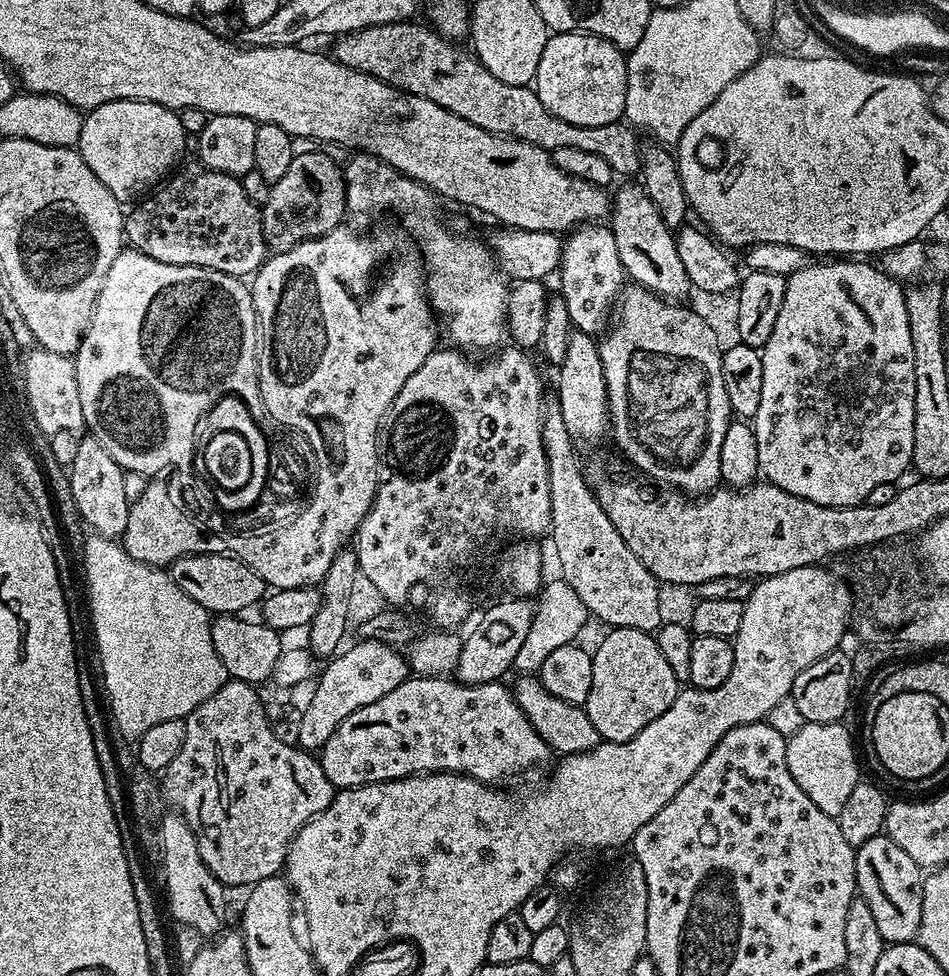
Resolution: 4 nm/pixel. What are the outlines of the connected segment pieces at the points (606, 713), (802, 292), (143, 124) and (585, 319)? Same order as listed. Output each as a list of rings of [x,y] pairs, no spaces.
[[[612,628],[605,632],[608,633],[604,641],[592,652],[594,679],[590,682],[588,701],[582,707],[590,722],[594,722],[601,741],[626,742],[676,701],[682,684],[666,658],[662,658],[653,633],[633,628]]]
[[[828,258],[825,260],[828,260],[825,264],[810,262],[802,270],[798,270],[793,276],[786,279],[786,298],[782,298],[782,310],[778,310],[778,318],[774,322],[774,331],[770,334],[770,342],[766,342],[766,346],[760,349],[760,357],[762,358],[762,402],[758,406],[758,414],[754,418],[754,427],[758,438],[760,476],[767,483],[778,486],[798,498],[806,498],[806,502],[818,502],[818,506],[845,508],[846,506],[865,503],[870,490],[874,490],[883,484],[896,484],[899,481],[899,476],[904,471],[909,471],[912,468],[912,455],[914,454],[914,342],[910,338],[910,318],[906,318],[905,289],[902,287],[901,281],[887,276],[875,263],[865,262],[860,258]]]
[[[106,102],[83,117],[78,151],[116,200],[135,201],[155,189],[177,167],[184,152],[184,124],[176,116],[173,109],[154,102]]]
[[[593,222],[573,228],[567,233],[558,269],[559,276],[558,295],[566,302],[566,310],[570,310],[573,329],[589,334],[603,333],[609,323],[610,313],[613,311],[614,305],[626,284],[622,258],[618,258],[618,245],[615,244],[614,234],[607,223]]]

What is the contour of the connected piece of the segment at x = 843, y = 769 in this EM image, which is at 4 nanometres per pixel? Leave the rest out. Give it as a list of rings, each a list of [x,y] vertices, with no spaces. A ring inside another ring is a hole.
[[[805,723],[798,734],[787,737],[786,766],[790,766],[790,774],[798,786],[802,786],[802,794],[822,810],[827,816],[840,816],[842,806],[850,798],[854,786],[861,783],[860,760],[856,757],[856,744],[850,733],[839,724]]]

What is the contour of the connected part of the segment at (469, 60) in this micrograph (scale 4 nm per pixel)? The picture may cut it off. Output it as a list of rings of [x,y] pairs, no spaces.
[[[416,23],[383,24],[347,33],[335,41],[334,58],[339,64],[370,74],[418,98],[438,102],[442,110],[450,110],[450,114],[458,114],[458,118],[466,118],[466,122],[474,122],[474,126],[487,132],[512,136],[549,150],[558,146],[575,146],[578,150],[606,158],[613,173],[617,177],[624,176],[620,178],[632,178],[639,173],[642,140],[631,124],[574,126],[562,122],[558,114],[550,114],[550,110],[542,106],[538,94],[531,87],[498,82],[498,78],[494,78],[494,74],[490,74],[490,70],[486,70],[484,63],[477,60],[467,47],[460,48],[464,46],[441,36],[427,23]]]

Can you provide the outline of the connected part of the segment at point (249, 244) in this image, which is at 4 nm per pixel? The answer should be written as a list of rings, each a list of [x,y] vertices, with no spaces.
[[[203,166],[195,167],[188,168],[185,172],[177,171],[171,178],[165,179],[151,195],[135,205],[137,208],[133,212],[127,213],[124,221],[127,243],[142,254],[150,254],[150,258],[157,262],[170,262],[174,266],[202,266],[237,278],[251,277],[264,263],[269,251],[264,240],[261,205],[246,198],[244,185],[237,177]]]

